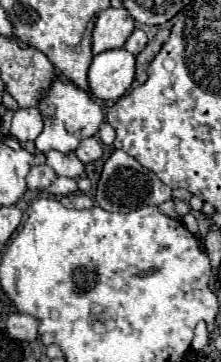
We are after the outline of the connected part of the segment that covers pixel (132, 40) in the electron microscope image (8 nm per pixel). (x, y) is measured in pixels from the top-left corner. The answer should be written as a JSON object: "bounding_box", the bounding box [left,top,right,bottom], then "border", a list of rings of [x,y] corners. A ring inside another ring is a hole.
{"bounding_box":[126,28,148,54],"border":[[[136,28],[134,32],[132,32],[132,36],[128,38],[128,42],[126,42],[126,50],[128,52],[132,52],[132,54],[138,54],[144,46],[146,46],[146,42],[148,42],[148,38],[146,38],[146,32],[144,30],[140,30],[140,28]]]}

